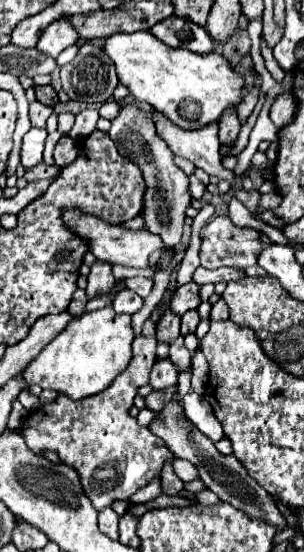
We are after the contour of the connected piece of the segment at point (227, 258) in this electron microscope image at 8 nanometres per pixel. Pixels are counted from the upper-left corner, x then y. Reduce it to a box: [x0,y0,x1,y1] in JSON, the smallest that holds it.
[200,216,272,268]

